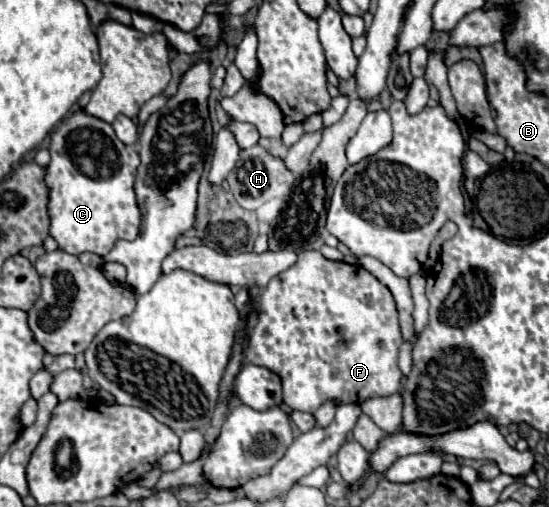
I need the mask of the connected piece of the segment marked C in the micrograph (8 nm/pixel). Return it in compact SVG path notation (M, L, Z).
M79 110L65 118L51 134L49 154L51 162L45 168L43 182L49 188L49 236L55 238L59 250L73 256L79 256L83 252L95 252L99 256L105 256L113 248L115 240L133 240L133 236L137 236L141 226L141 214L137 212L137 202L133 200L133 176L139 164L139 156L133 146L123 144L115 136L111 124L87 114L85 110Z

